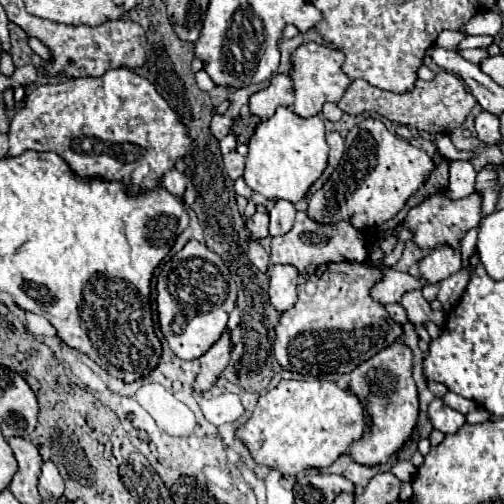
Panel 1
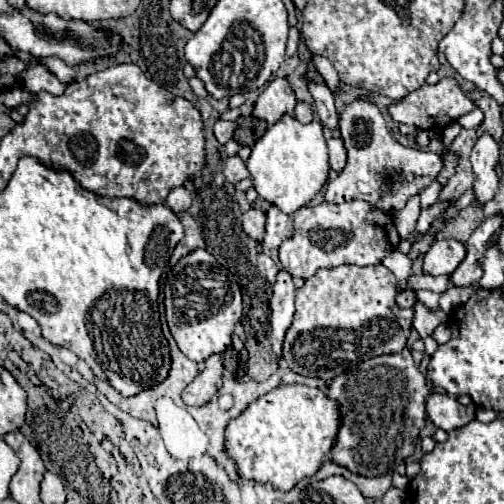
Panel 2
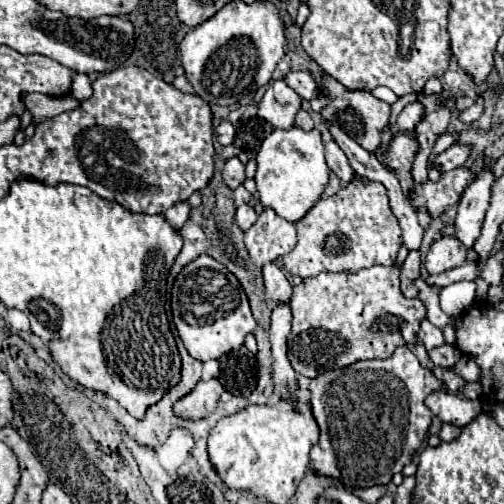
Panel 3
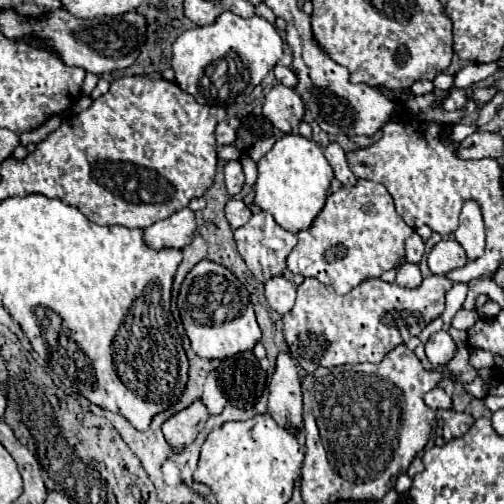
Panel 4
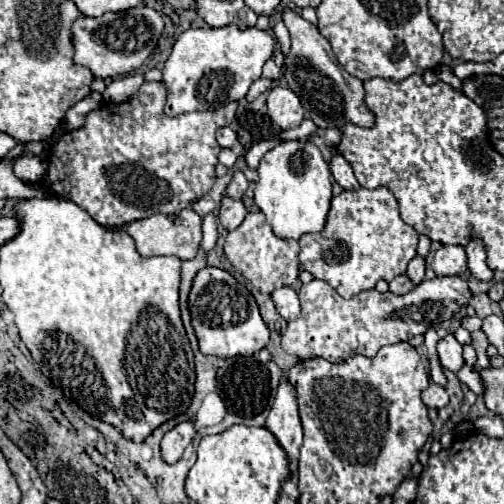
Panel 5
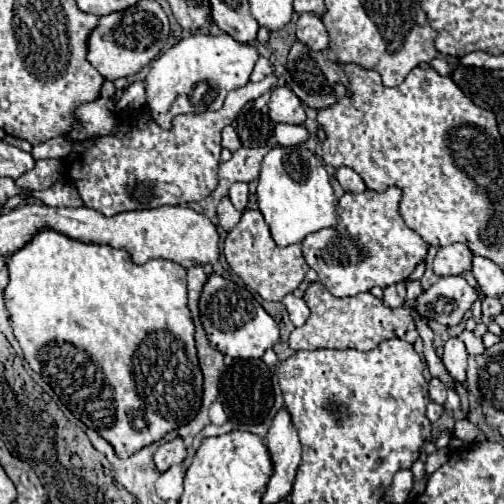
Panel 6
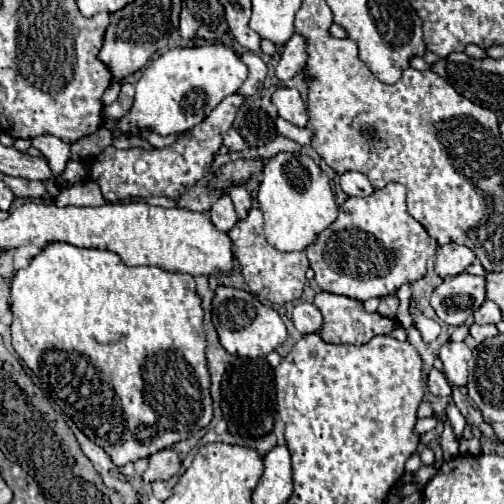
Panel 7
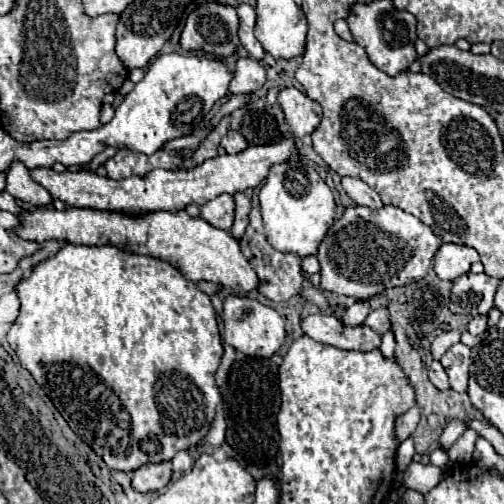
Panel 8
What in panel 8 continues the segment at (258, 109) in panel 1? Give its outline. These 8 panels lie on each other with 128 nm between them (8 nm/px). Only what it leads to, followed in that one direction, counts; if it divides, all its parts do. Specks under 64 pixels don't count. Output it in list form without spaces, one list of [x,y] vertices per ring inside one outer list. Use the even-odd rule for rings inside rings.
[[[284,88],[278,94],[278,104],[282,106],[290,132],[296,138],[312,134],[322,120],[320,104],[298,88]]]

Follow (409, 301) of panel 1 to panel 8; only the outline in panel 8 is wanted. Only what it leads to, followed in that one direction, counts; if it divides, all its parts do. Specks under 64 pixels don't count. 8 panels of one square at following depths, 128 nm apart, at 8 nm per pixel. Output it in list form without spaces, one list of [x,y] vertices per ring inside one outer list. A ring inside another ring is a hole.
[[[462,342],[448,348],[440,358],[442,366],[450,376],[450,388],[456,392],[466,392],[468,388],[468,366],[470,366],[470,348]]]

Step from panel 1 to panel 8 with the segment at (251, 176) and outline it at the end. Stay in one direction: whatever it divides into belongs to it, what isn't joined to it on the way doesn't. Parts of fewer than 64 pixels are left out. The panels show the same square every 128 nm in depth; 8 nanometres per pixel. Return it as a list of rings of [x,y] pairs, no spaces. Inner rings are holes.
[[[290,160],[288,164],[274,164],[270,168],[270,174],[260,188],[260,212],[270,246],[278,252],[290,252],[304,258],[318,252],[322,238],[334,222],[336,202],[310,162]]]

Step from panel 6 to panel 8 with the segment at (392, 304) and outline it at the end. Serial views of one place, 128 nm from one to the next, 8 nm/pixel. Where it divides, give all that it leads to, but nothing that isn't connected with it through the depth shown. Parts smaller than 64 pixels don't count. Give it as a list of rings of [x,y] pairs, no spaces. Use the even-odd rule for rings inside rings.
[[[380,308],[380,310],[374,310],[368,314],[368,318],[364,320],[364,324],[368,324],[374,332],[378,332],[380,336],[384,332],[390,330],[390,320],[388,320],[388,310],[386,308]]]

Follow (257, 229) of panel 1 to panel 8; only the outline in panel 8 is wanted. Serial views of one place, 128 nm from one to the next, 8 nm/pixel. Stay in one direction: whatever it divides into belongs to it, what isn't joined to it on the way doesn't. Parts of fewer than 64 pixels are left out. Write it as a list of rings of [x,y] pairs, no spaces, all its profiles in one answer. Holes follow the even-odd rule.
[[[220,194],[200,208],[200,218],[220,230],[230,230],[234,222],[234,198],[230,194]]]

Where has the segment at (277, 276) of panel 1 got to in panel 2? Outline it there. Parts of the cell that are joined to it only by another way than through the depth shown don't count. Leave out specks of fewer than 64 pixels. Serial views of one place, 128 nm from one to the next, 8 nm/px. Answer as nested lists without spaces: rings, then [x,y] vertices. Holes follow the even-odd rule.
[[[280,272],[276,284],[272,286],[272,298],[270,298],[270,328],[272,328],[272,350],[276,358],[282,358],[282,342],[284,334],[290,328],[294,320],[294,298],[296,288],[292,282],[292,276],[288,272]]]

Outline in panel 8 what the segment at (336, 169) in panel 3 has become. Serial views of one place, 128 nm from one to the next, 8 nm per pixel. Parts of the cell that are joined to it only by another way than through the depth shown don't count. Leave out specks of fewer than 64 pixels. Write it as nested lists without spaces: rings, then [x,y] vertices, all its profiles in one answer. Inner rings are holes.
[[[344,176],[342,178],[342,186],[346,190],[346,194],[358,204],[358,206],[368,206],[368,208],[382,208],[382,200],[380,196],[360,178],[352,178],[352,176]]]

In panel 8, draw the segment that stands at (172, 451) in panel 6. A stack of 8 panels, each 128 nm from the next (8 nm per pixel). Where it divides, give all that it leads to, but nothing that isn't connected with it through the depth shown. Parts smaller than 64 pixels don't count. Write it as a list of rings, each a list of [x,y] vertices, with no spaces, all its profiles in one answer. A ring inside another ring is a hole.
[[[170,462],[160,464],[146,464],[144,468],[138,468],[132,476],[132,488],[138,492],[154,492],[162,490],[172,476]]]

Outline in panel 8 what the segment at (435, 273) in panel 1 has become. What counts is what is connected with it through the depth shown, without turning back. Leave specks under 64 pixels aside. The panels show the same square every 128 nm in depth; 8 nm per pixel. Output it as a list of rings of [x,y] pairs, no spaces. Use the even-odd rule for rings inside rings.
[[[442,244],[434,256],[434,272],[442,280],[456,280],[466,274],[472,262],[478,260],[478,252],[464,244]]]

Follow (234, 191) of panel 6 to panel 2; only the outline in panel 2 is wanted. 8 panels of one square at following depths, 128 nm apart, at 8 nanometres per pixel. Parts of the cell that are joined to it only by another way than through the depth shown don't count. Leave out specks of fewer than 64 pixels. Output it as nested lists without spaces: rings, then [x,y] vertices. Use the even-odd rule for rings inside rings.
[[[230,156],[224,164],[224,176],[230,184],[238,184],[242,178],[248,178],[248,168],[240,156]]]

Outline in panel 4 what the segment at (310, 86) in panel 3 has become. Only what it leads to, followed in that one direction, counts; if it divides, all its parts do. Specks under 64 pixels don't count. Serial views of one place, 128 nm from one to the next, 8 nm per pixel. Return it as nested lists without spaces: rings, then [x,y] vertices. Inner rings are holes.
[[[276,64],[276,66],[272,68],[272,74],[274,74],[274,78],[276,78],[280,84],[290,86],[290,88],[296,86],[296,74],[294,74],[290,68],[284,68],[284,66]]]

